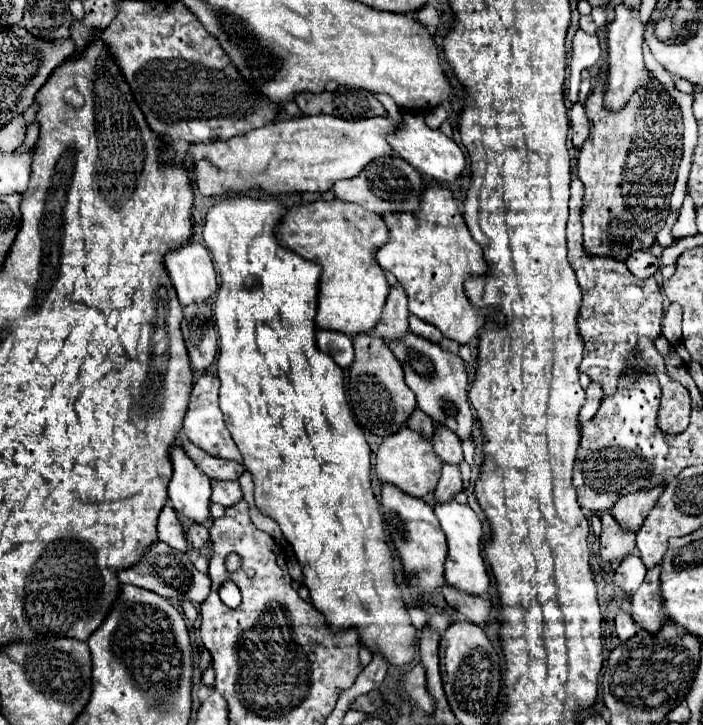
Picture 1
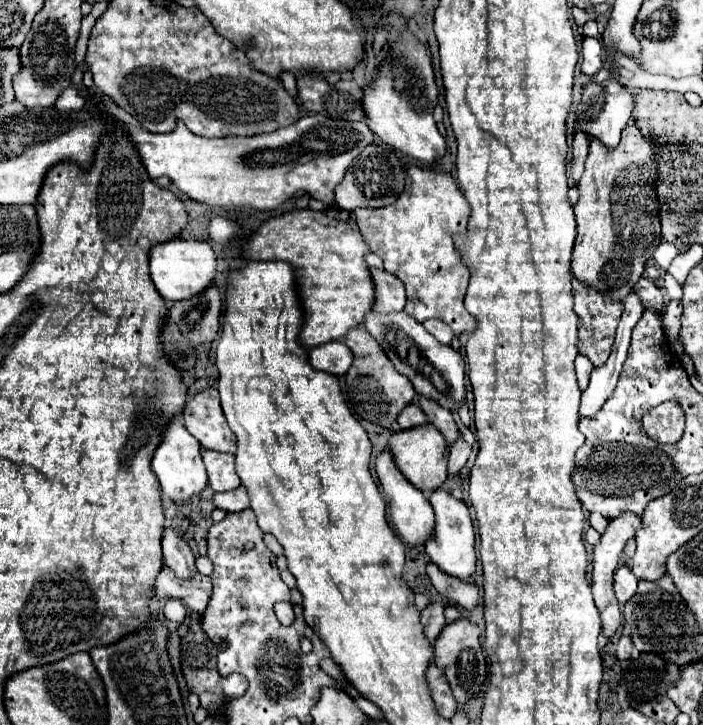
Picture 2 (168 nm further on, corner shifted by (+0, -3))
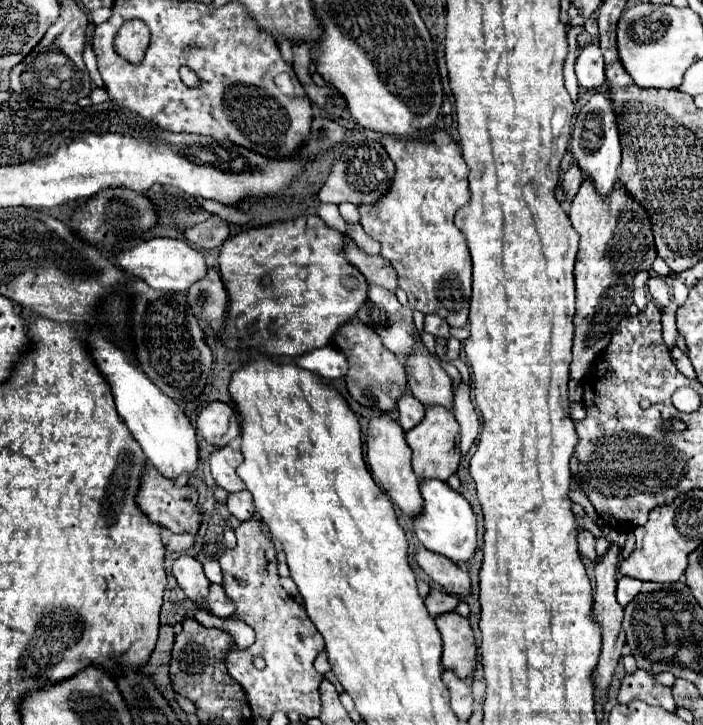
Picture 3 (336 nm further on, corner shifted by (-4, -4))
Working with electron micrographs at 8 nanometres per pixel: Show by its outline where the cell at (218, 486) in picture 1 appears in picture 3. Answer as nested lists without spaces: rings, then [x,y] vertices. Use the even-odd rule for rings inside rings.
[[[248,490],[228,494],[228,510],[234,514],[238,520],[248,520],[254,514],[254,504],[252,504],[252,494]]]

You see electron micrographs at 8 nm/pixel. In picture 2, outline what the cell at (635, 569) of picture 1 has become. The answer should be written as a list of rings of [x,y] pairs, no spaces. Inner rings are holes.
[[[626,565],[618,567],[616,573],[614,573],[614,593],[616,593],[616,599],[620,603],[626,603],[630,597],[634,597],[636,583],[638,583],[638,579],[632,575],[630,567],[626,567]]]

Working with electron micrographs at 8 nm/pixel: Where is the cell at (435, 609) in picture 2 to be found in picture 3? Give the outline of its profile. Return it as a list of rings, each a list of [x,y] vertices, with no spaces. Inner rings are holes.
[[[434,588],[434,590],[430,590],[430,594],[426,596],[424,602],[426,602],[428,614],[430,614],[432,618],[438,618],[438,616],[444,614],[444,612],[452,612],[460,600],[458,600],[456,596],[452,596],[452,594],[444,592],[444,590]]]

